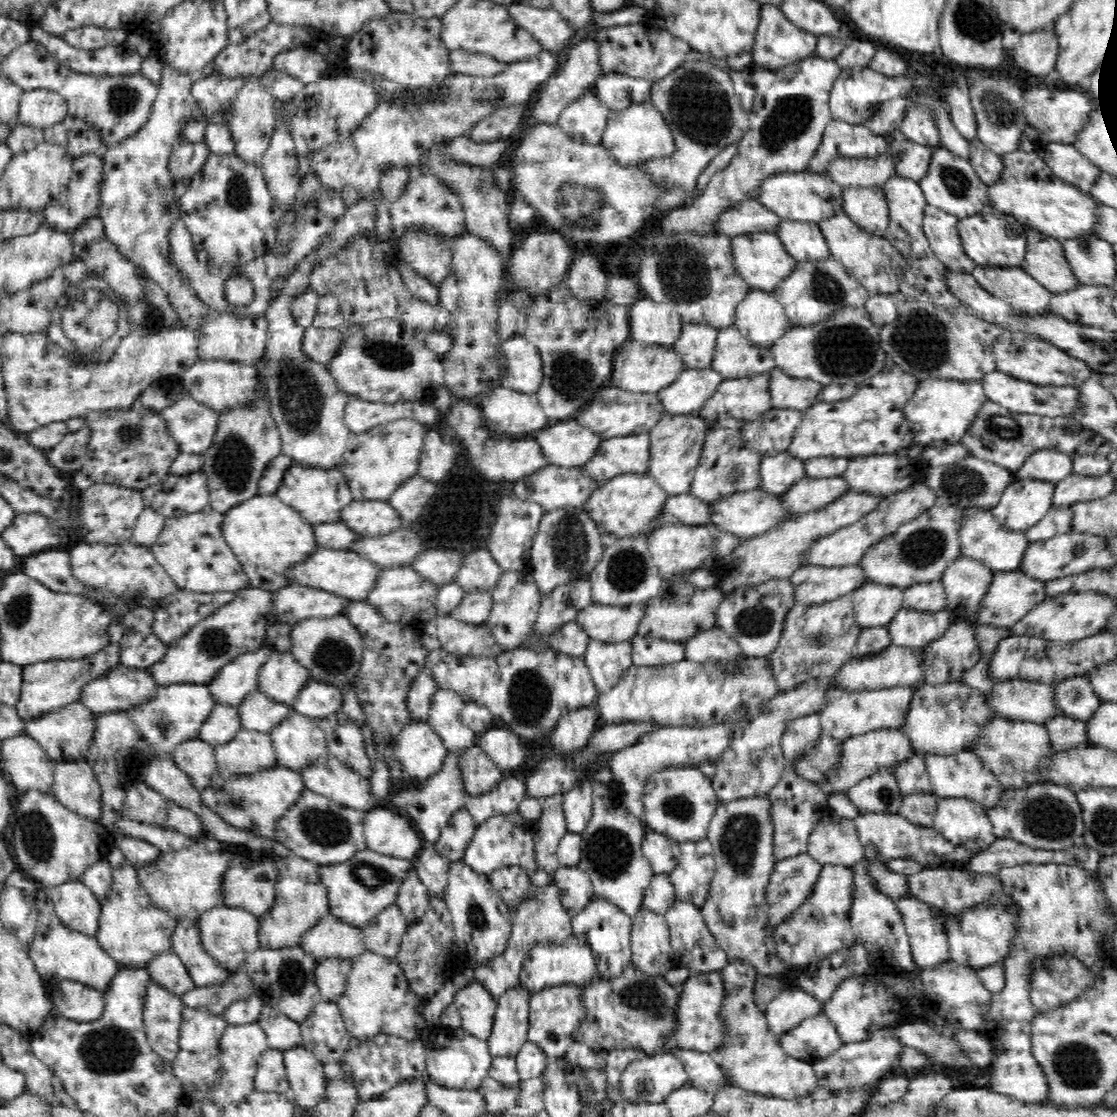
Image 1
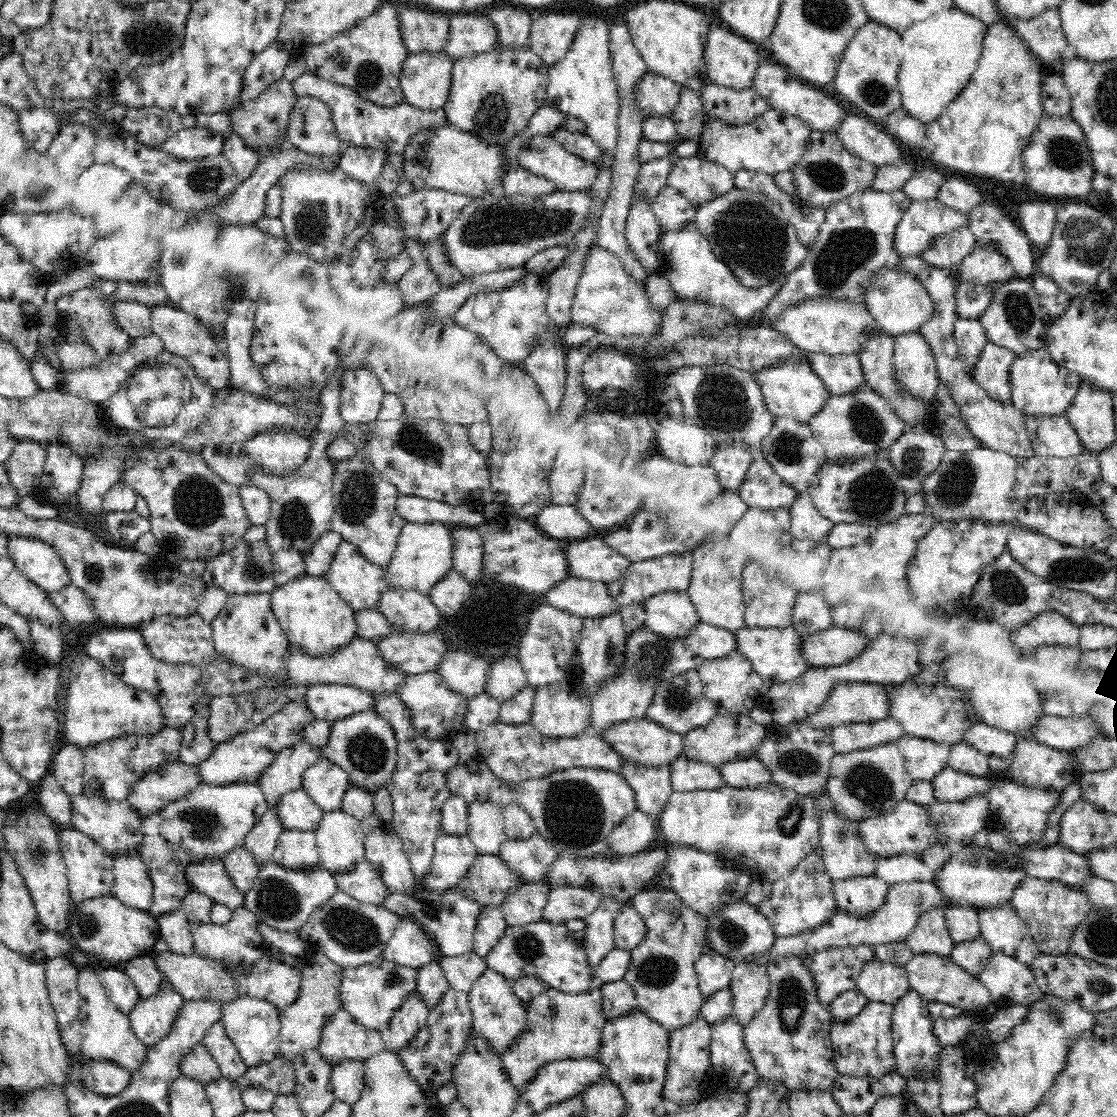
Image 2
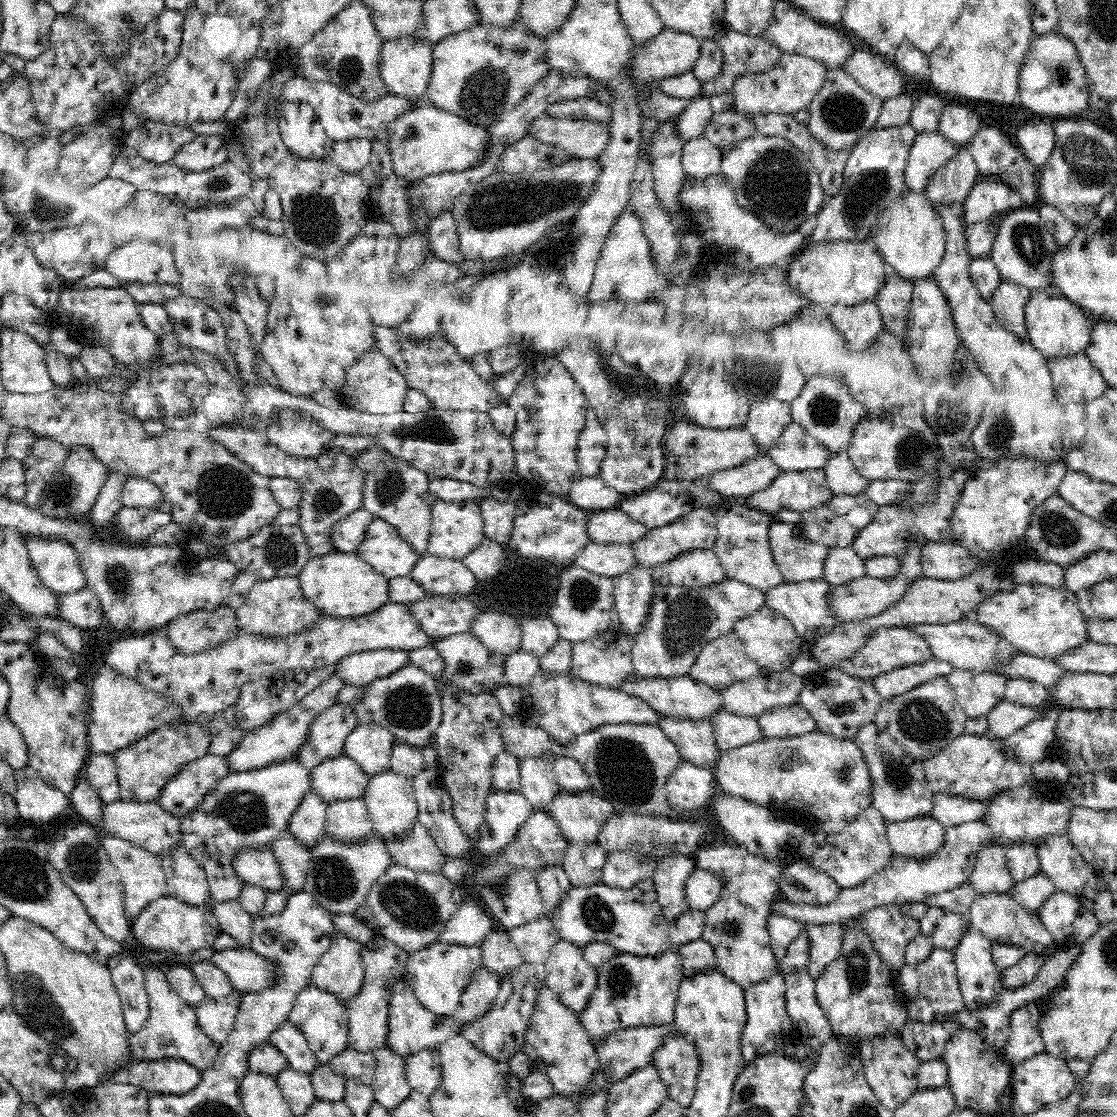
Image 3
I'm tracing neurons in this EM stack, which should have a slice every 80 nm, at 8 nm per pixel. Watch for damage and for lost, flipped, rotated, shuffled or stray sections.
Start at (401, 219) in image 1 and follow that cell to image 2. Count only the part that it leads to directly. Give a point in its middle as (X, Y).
(512, 321)

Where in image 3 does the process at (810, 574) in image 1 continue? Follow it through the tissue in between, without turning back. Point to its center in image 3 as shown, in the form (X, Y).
(900, 680)

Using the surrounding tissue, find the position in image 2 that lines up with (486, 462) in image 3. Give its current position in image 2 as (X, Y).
(455, 480)

